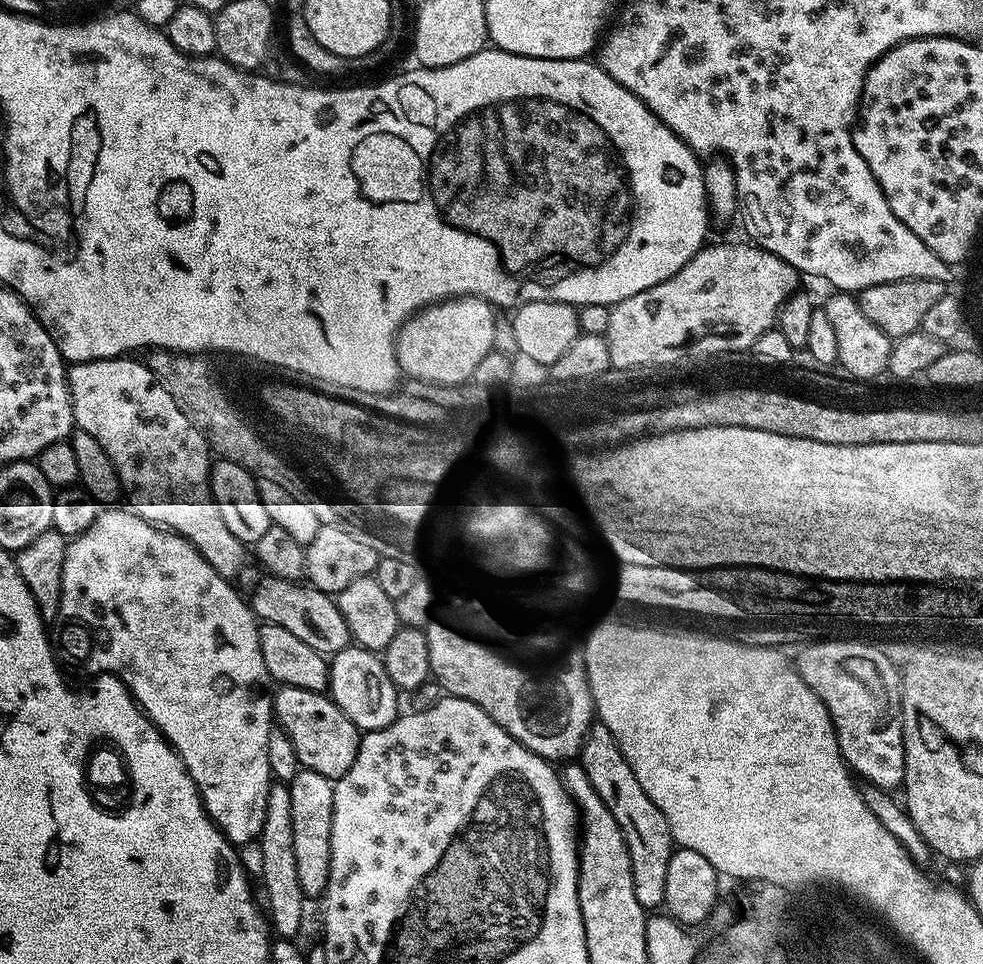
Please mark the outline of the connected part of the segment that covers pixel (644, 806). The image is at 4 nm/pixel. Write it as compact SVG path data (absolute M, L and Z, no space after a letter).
M596 722L589 728L588 739L580 749L578 763L586 770L590 784L594 786L594 790L598 790L598 798L606 802L610 814L614 814L614 822L618 822L626 838L632 863L634 895L646 910L659 909L666 898L666 866L670 866L674 851L670 826L662 810L658 810L658 806L654 806L654 802L646 798L646 790L642 790L638 778L634 778L630 762L626 762L614 734L610 734L604 724Z

